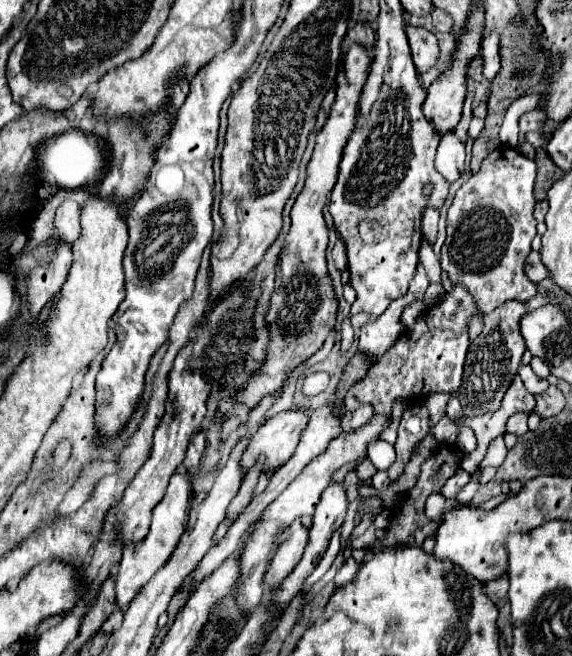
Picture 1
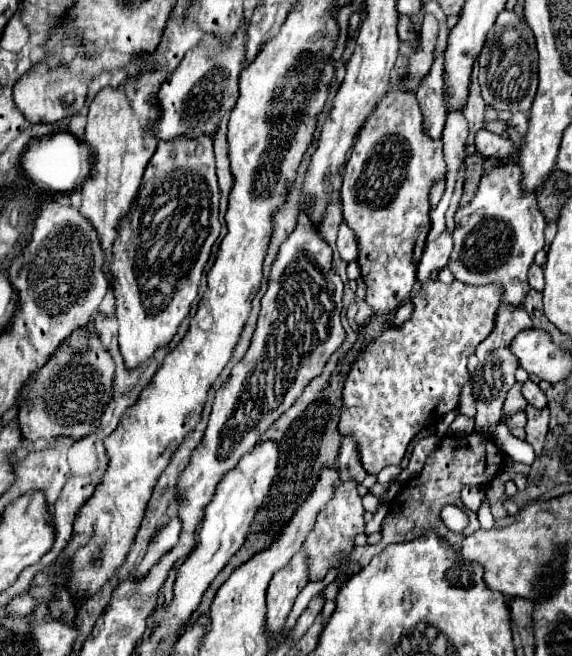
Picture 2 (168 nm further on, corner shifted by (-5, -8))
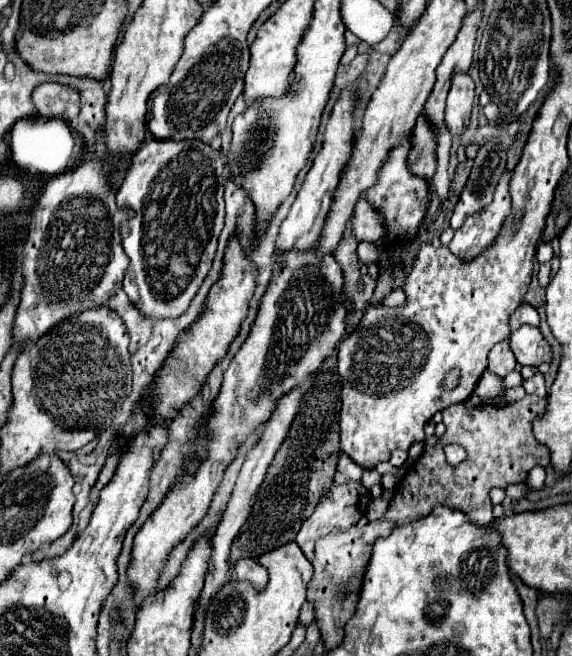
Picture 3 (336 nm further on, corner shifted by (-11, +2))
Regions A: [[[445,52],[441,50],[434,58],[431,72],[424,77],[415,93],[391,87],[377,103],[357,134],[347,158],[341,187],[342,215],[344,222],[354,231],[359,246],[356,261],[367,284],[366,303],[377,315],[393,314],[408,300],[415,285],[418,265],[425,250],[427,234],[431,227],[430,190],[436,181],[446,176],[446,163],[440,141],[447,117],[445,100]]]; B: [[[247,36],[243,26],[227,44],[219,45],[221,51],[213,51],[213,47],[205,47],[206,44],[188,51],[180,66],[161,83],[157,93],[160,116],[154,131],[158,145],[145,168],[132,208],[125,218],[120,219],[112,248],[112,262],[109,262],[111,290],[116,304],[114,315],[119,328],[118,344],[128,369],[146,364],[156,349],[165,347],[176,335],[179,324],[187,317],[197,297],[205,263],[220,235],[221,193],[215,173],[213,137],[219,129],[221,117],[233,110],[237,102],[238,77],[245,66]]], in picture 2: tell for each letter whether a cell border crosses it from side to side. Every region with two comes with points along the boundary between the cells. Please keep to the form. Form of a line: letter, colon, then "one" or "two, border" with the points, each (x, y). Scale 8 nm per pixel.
A: two, border (415, 93), (425, 133), (430, 138), (439, 140)
B: two, border (212, 138), (203, 134), (194, 138), (176, 136), (171, 140), (158, 141)

